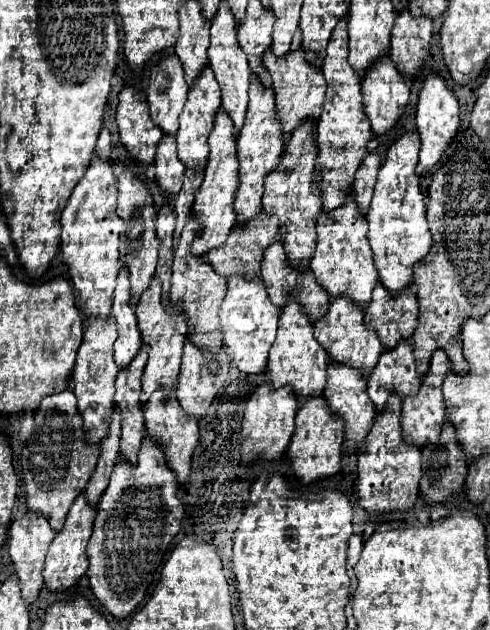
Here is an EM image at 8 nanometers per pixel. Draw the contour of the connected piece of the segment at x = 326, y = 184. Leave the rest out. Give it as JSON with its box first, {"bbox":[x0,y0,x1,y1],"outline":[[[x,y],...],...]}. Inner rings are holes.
{"bbox":[316,17,372,209],"outline":[[[342,17],[342,21],[338,21],[330,43],[326,47],[326,59],[322,65],[324,77],[326,77],[326,101],[324,101],[324,109],[322,115],[316,123],[318,135],[318,171],[322,173],[322,181],[320,181],[320,191],[322,191],[322,207],[324,209],[336,209],[340,207],[346,197],[346,193],[352,187],[354,181],[354,173],[360,165],[360,161],[366,157],[368,153],[368,141],[372,139],[372,129],[368,123],[368,117],[364,113],[364,105],[362,105],[362,91],[360,91],[360,77],[356,73],[356,69],[348,63],[348,19]]]}

